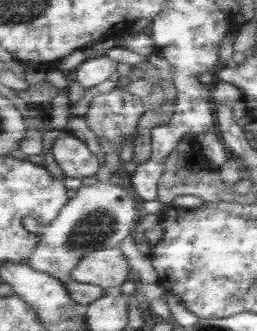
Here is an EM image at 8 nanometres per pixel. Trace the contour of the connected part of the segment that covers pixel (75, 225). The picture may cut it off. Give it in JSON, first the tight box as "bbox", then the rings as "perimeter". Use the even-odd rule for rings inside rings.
{"bbox":[21,179,140,306],"perimeter":[[[100,179],[92,185],[83,185],[70,200],[69,205],[62,210],[59,218],[49,227],[42,225],[34,217],[26,217],[24,223],[21,223],[28,231],[41,237],[41,245],[26,264],[61,279],[74,295],[78,291],[84,293],[82,297],[74,299],[82,305],[89,306],[100,299],[105,291],[104,289],[88,289],[88,293],[82,291],[86,289],[86,285],[72,277],[73,271],[77,269],[85,255],[93,251],[118,247],[120,241],[126,239],[130,231],[135,228],[134,224],[140,215],[136,196],[131,195],[126,187],[111,180]]]}

